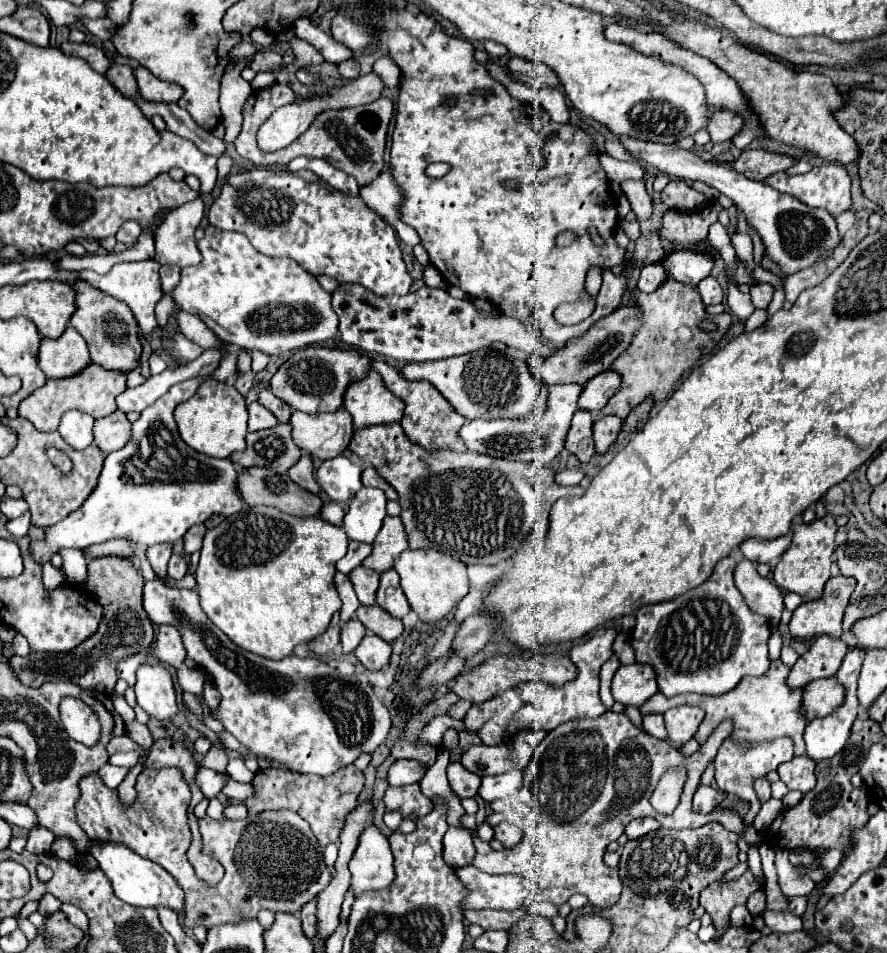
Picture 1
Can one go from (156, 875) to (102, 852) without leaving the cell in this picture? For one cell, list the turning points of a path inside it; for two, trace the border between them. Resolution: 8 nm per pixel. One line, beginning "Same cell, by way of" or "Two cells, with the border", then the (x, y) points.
Same cell, by way of (129, 862)

